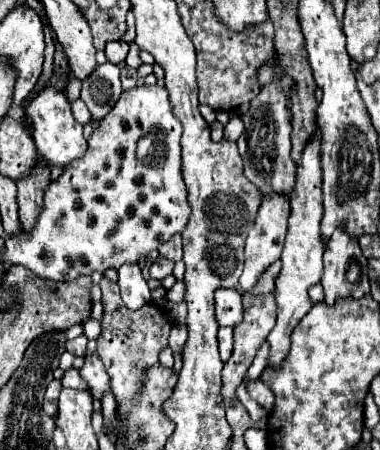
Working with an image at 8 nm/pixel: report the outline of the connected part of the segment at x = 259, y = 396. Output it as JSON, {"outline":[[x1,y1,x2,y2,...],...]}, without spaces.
{"outline":[[260,378,246,382,246,390,252,396,252,400,261,404,268,412,273,410,275,404,274,392]]}

